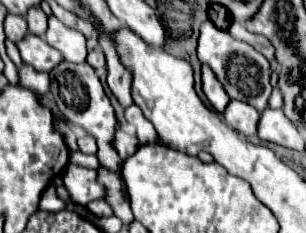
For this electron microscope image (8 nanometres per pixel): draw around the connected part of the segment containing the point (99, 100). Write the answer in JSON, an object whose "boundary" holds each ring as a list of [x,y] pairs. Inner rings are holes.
{"boundary":[[[62,60],[62,64],[54,66],[54,70],[50,70],[50,94],[56,102],[56,106],[60,108],[60,112],[68,118],[70,124],[76,124],[80,128],[84,128],[90,136],[96,138],[96,142],[104,142],[106,148],[100,148],[98,144],[98,160],[104,168],[110,168],[114,172],[120,170],[122,160],[118,156],[118,152],[112,148],[112,138],[114,138],[114,124],[116,124],[116,116],[114,116],[114,108],[100,84],[100,78],[96,76],[94,68],[90,68],[88,62],[68,62]]]}

